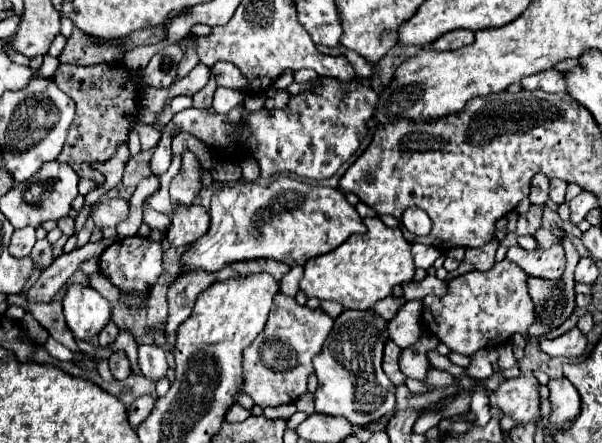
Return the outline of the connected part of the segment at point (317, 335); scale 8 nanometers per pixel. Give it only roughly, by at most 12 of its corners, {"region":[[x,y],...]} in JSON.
{"region":[[278,292],[244,350],[260,408],[296,402],[332,318]]}

